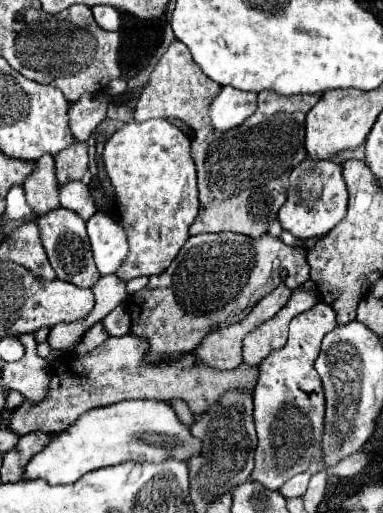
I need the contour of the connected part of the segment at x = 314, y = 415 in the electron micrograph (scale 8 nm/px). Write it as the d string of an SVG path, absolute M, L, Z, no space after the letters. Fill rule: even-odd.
M324 301L296 315L290 323L288 343L272 351L260 365L260 377L254 387L254 421L258 431L256 467L252 481L266 489L280 489L296 473L304 473L312 463L322 461L322 429L326 401L322 381L314 369L320 343L328 331L336 327L336 313Z

